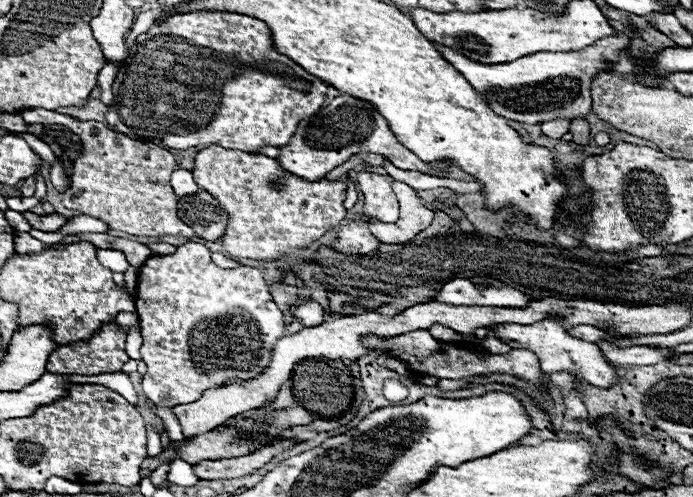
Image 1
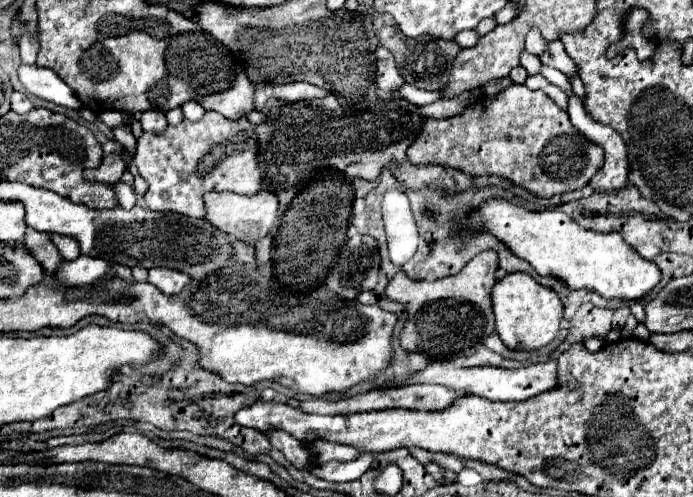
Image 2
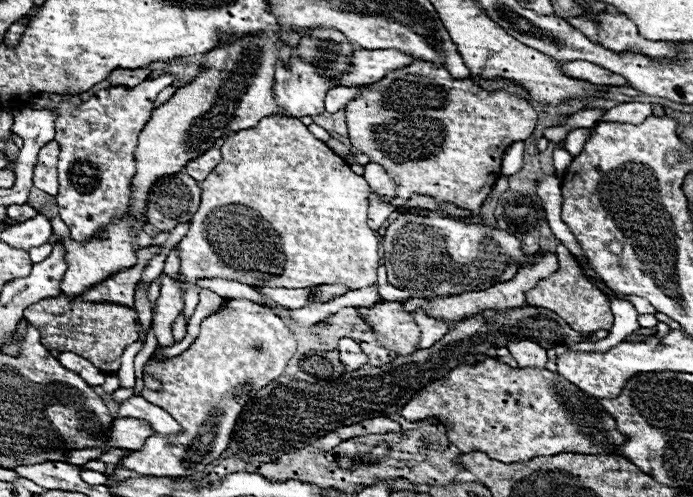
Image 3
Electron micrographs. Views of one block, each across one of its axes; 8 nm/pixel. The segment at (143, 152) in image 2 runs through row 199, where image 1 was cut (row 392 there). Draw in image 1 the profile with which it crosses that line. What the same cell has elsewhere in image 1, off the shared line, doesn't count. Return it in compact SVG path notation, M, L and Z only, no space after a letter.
M188 242L178 246L178 250L170 256L152 256L144 262L144 266L138 272L138 286L136 286L136 314L140 320L140 332L144 338L144 344L140 348L142 360L148 366L146 376L142 378L142 390L144 394L152 400L154 406L160 408L173 408L178 404L188 404L194 402L196 398L202 396L204 390L208 388L216 388L216 386L228 386L228 384L238 384L244 380L252 380L258 378L270 364L270 356L272 350L276 346L276 342L286 334L286 324L284 324L284 314L278 310L278 306L274 304L272 296L270 296L270 288L266 284L266 280L262 278L262 274L254 268L232 268L232 270L224 270L218 268L212 260L210 260L210 250L204 244L198 242Z

